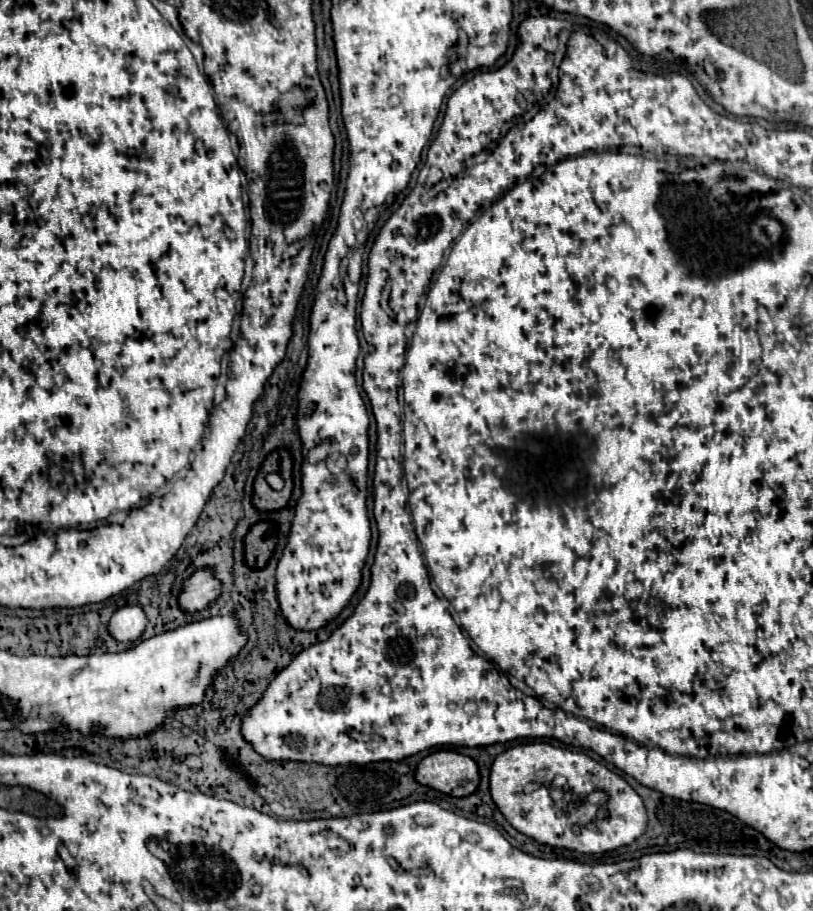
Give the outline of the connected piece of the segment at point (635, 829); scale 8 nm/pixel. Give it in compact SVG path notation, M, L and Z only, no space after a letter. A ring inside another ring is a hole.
M528 743L528 745L516 745L500 753L492 763L490 773L490 793L502 815L510 821L510 825L532 837L538 843L546 843L550 847L564 847L578 853L604 853L612 851L624 845L630 845L636 841L644 831L648 823L646 807L638 793L614 771L604 767L602 763L594 761L592 757L554 747L548 743ZM556 775L566 777L570 795L562 795L562 799L552 799L550 783ZM524 783L538 783L540 789L536 793L524 793ZM596 789L608 789L610 799L606 803L606 809L610 811L608 817L598 819L598 809L578 809L586 805L586 797L590 791Z

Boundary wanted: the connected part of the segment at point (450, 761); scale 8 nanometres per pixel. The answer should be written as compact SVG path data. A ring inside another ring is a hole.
M434 751L416 769L416 781L452 797L466 797L480 785L474 759L456 751Z

